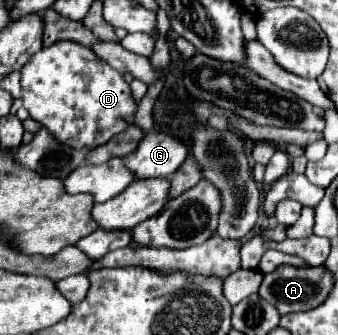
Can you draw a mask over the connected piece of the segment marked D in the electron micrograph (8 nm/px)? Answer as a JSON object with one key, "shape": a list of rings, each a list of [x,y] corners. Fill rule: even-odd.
{"shape":[[[56,42],[30,56],[22,66],[20,84],[30,118],[46,126],[58,142],[72,148],[94,148],[108,142],[132,122],[136,112],[136,102],[122,74],[78,42]]]}

